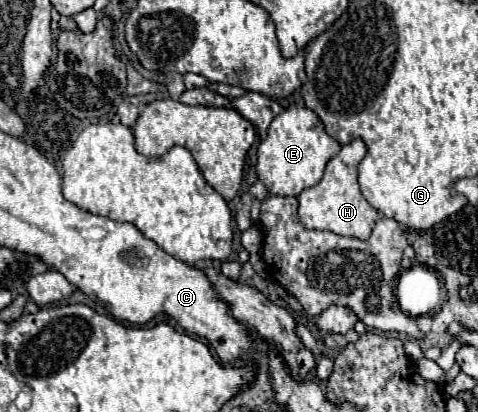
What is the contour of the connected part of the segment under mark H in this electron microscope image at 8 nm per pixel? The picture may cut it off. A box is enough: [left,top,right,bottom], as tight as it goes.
[298,138,380,240]

